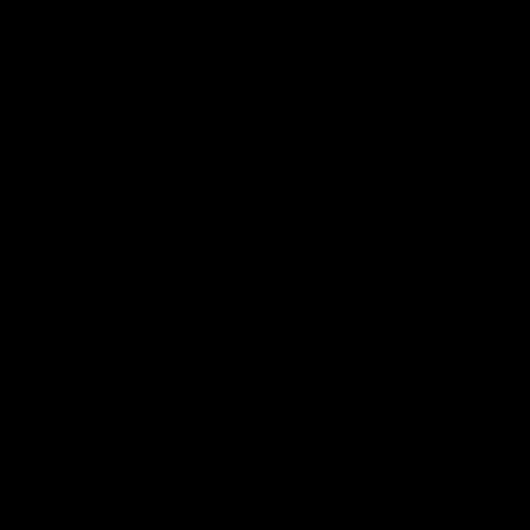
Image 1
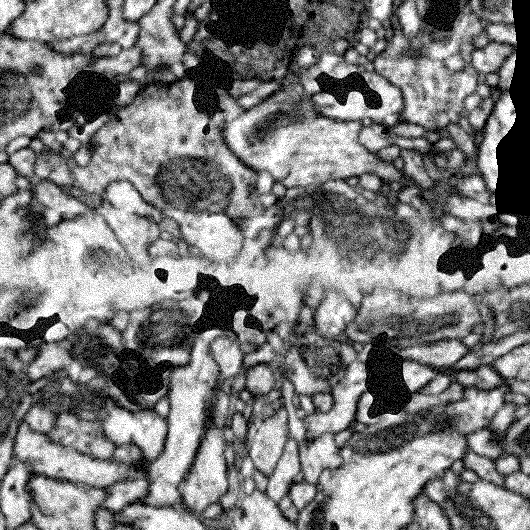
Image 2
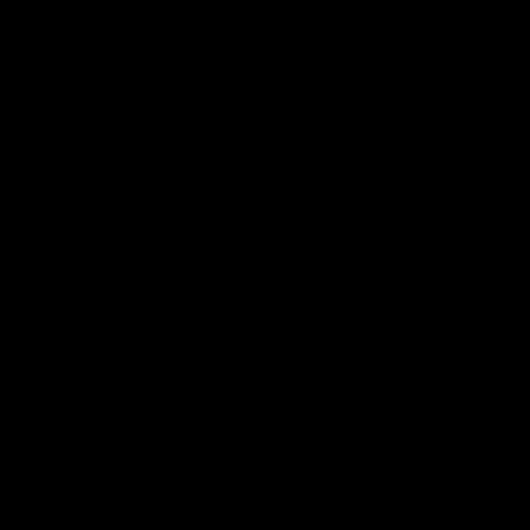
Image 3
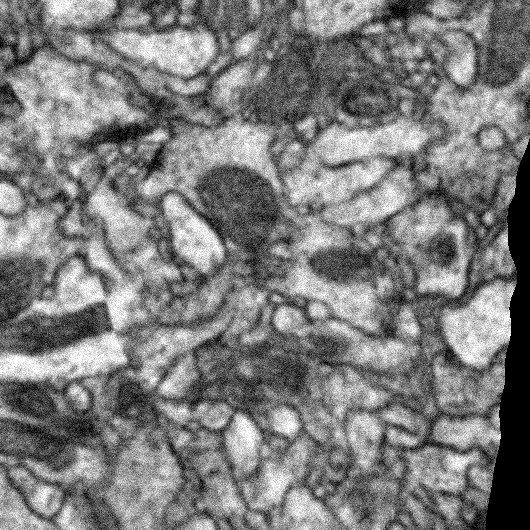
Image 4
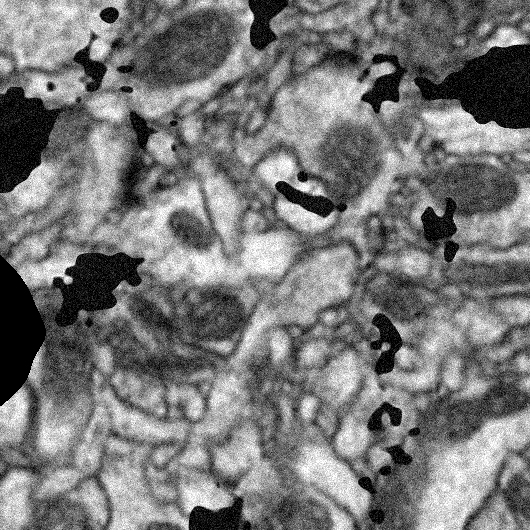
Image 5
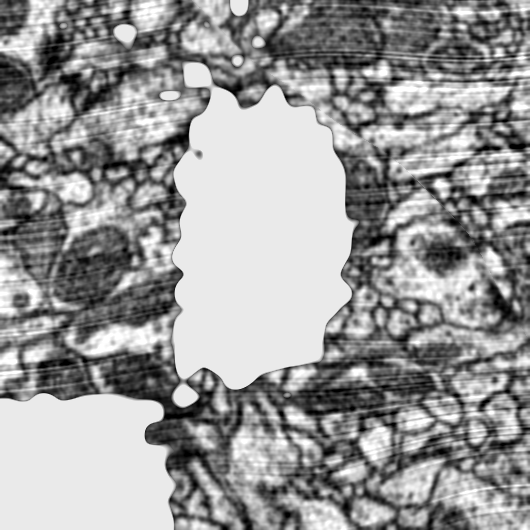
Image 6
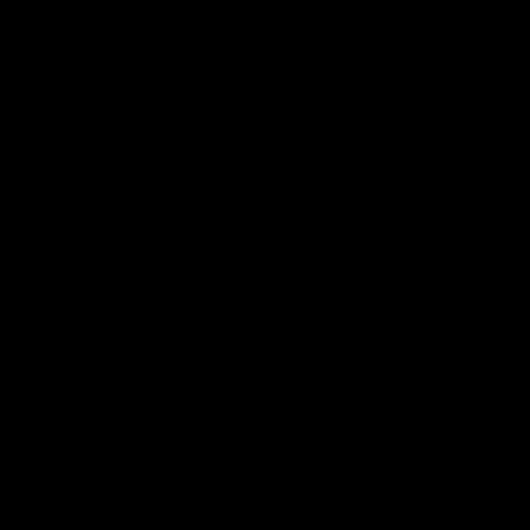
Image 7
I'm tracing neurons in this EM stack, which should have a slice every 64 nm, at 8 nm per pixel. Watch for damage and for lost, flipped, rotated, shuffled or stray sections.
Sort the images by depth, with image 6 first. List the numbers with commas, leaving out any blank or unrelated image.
6, 4, 2, 5

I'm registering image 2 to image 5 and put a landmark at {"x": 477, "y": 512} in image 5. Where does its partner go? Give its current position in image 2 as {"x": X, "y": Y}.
{"x": 406, "y": 524}

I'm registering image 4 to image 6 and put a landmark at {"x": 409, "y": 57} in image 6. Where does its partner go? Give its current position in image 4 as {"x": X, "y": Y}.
{"x": 326, "y": 102}

